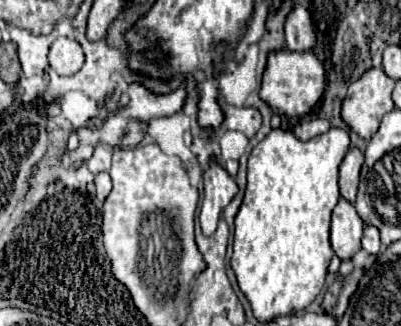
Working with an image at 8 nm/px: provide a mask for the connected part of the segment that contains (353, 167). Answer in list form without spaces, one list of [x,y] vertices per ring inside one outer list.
[[[351,148],[345,156],[345,160],[341,162],[339,168],[339,188],[341,188],[341,196],[349,202],[355,200],[357,196],[357,184],[359,184],[359,170],[363,164],[363,154],[357,148]]]

